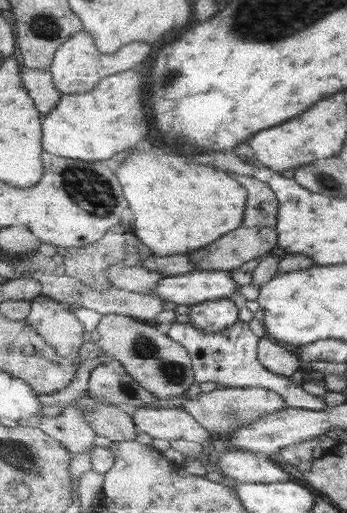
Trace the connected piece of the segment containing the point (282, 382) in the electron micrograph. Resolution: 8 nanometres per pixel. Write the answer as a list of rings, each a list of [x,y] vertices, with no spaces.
[[[173,322],[168,331],[171,339],[177,340],[189,352],[192,359],[193,371],[196,375],[197,383],[207,383],[212,381],[222,387],[264,387],[279,392],[287,408],[307,409],[313,411],[323,411],[329,409],[325,405],[321,396],[307,393],[303,387],[291,381],[284,375],[269,371],[258,358],[258,347],[260,338],[249,329],[249,323],[237,322],[235,325],[227,328],[225,331],[209,333],[197,329],[191,323]]]

